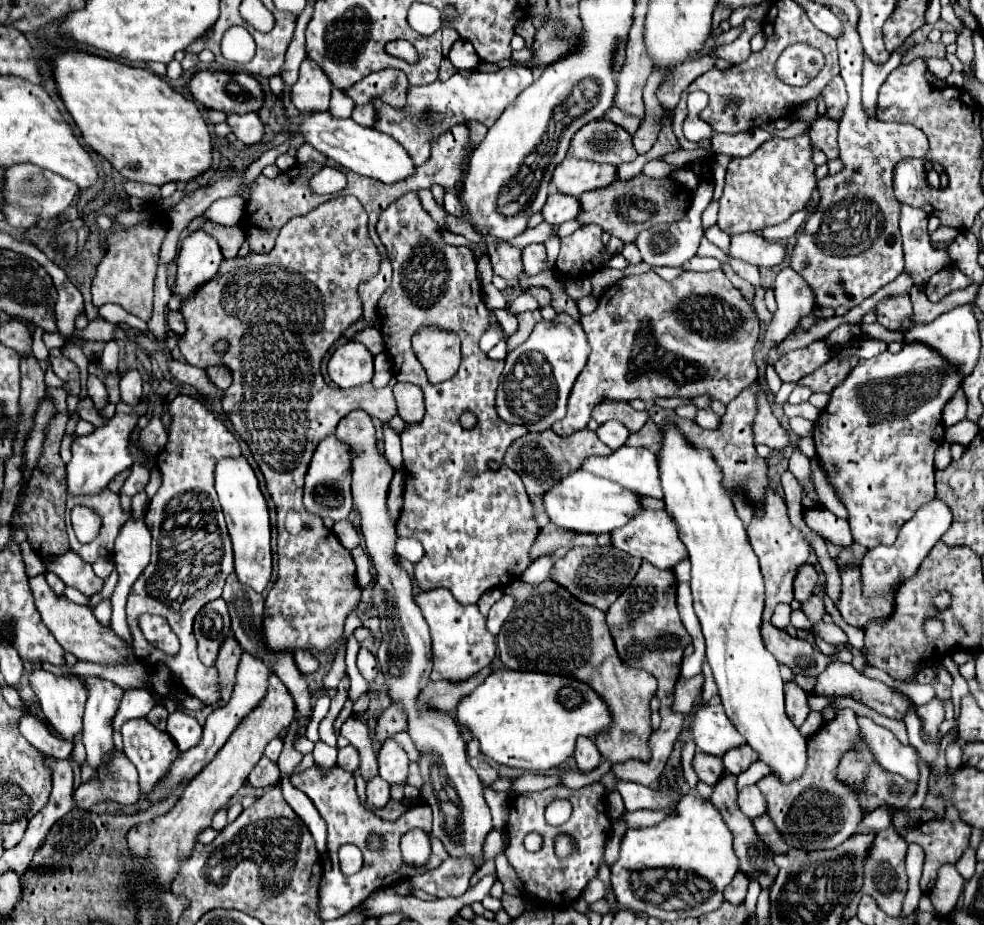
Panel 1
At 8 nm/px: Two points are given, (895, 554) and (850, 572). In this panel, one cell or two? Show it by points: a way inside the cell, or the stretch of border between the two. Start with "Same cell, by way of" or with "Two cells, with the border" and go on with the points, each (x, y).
Two cells, with the border (859, 565), (861, 569), (863, 592), (865, 596), (881, 597), (885, 594), (896, 591)

